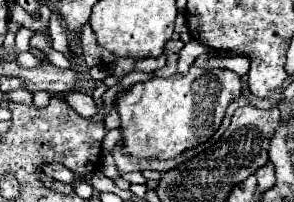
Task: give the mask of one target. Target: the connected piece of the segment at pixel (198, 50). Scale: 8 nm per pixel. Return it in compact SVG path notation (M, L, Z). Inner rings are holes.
M192 39L191 42L184 45L179 53L178 65L176 75L187 74L190 66L194 63L195 59L210 51L210 48L200 44L197 40Z

